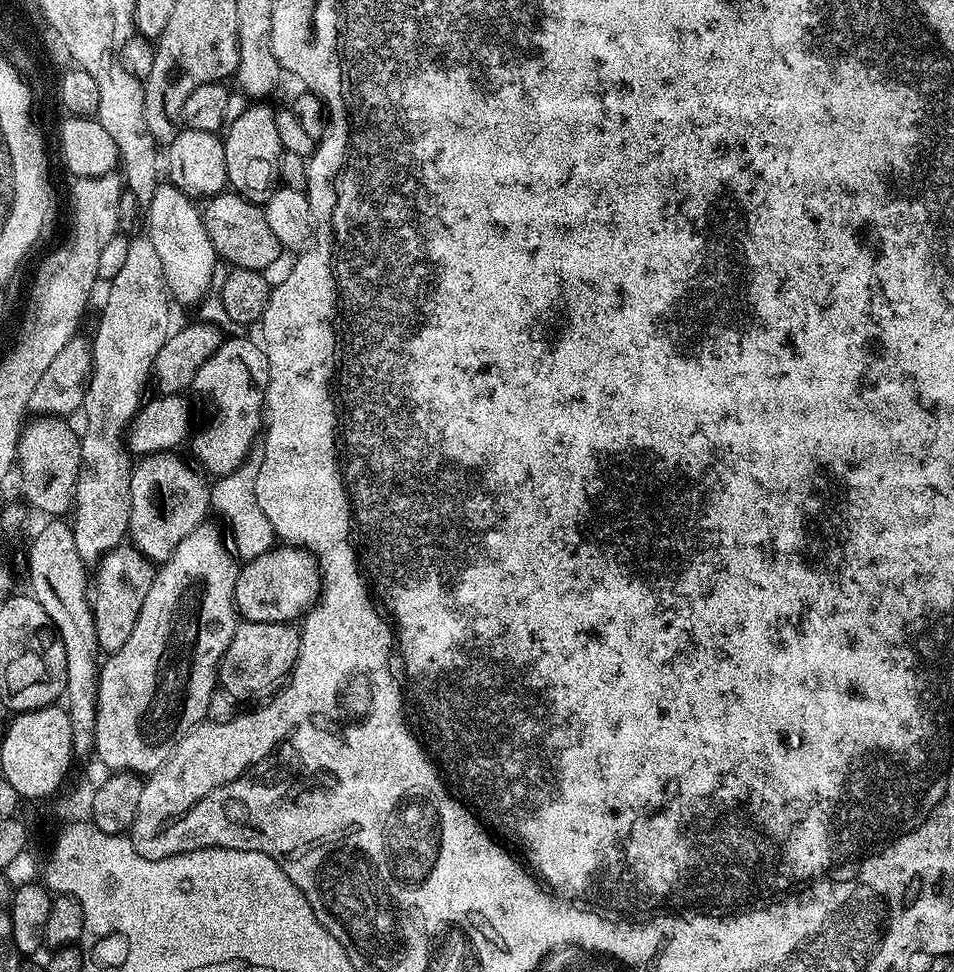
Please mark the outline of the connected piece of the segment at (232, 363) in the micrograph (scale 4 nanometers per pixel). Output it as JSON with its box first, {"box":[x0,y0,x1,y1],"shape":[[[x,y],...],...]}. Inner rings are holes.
{"box":[190,339,268,477],"shape":[[[225,339],[220,349],[202,362],[198,374],[194,374],[191,391],[212,403],[212,420],[206,421],[197,432],[195,429],[190,440],[195,463],[209,477],[229,476],[257,447],[266,424],[268,360],[263,347],[257,341],[255,344],[252,340]]]}

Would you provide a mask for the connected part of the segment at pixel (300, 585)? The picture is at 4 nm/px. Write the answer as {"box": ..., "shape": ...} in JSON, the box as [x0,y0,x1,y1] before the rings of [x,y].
{"box":[236,546,320,622],"shape":[[[274,546],[266,554],[247,561],[236,579],[236,610],[250,622],[296,622],[316,603],[320,592],[320,566],[310,552],[291,546]]]}

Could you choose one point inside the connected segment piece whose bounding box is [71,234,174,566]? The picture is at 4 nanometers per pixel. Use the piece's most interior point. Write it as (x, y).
(137, 317)

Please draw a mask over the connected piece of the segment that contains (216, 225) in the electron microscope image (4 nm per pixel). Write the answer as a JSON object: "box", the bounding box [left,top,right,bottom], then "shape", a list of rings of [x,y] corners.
{"box":[202,190,282,272],"shape":[[[231,190],[217,192],[205,204],[208,205],[203,205],[202,215],[206,234],[217,257],[224,264],[232,268],[264,272],[279,258],[282,246],[278,238],[274,238],[274,230],[270,230],[270,222],[266,222],[266,214],[261,205],[252,204]]]}

